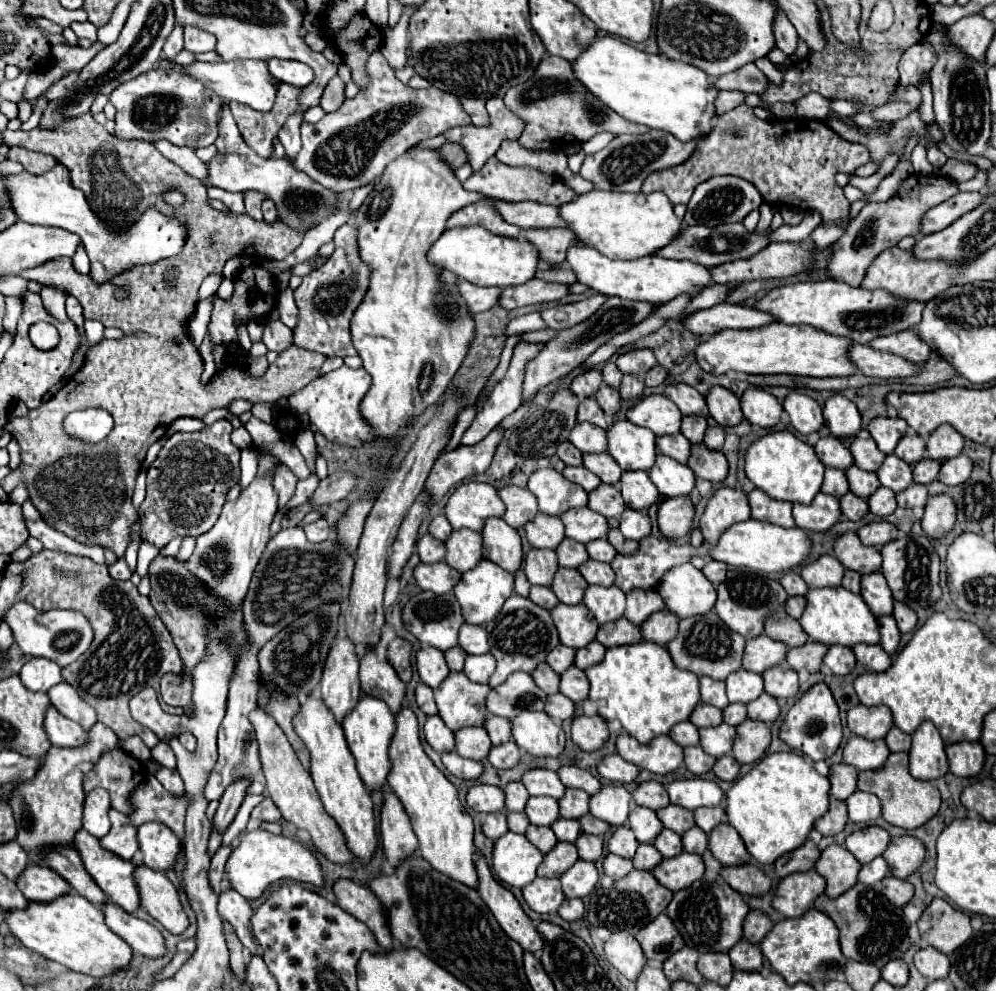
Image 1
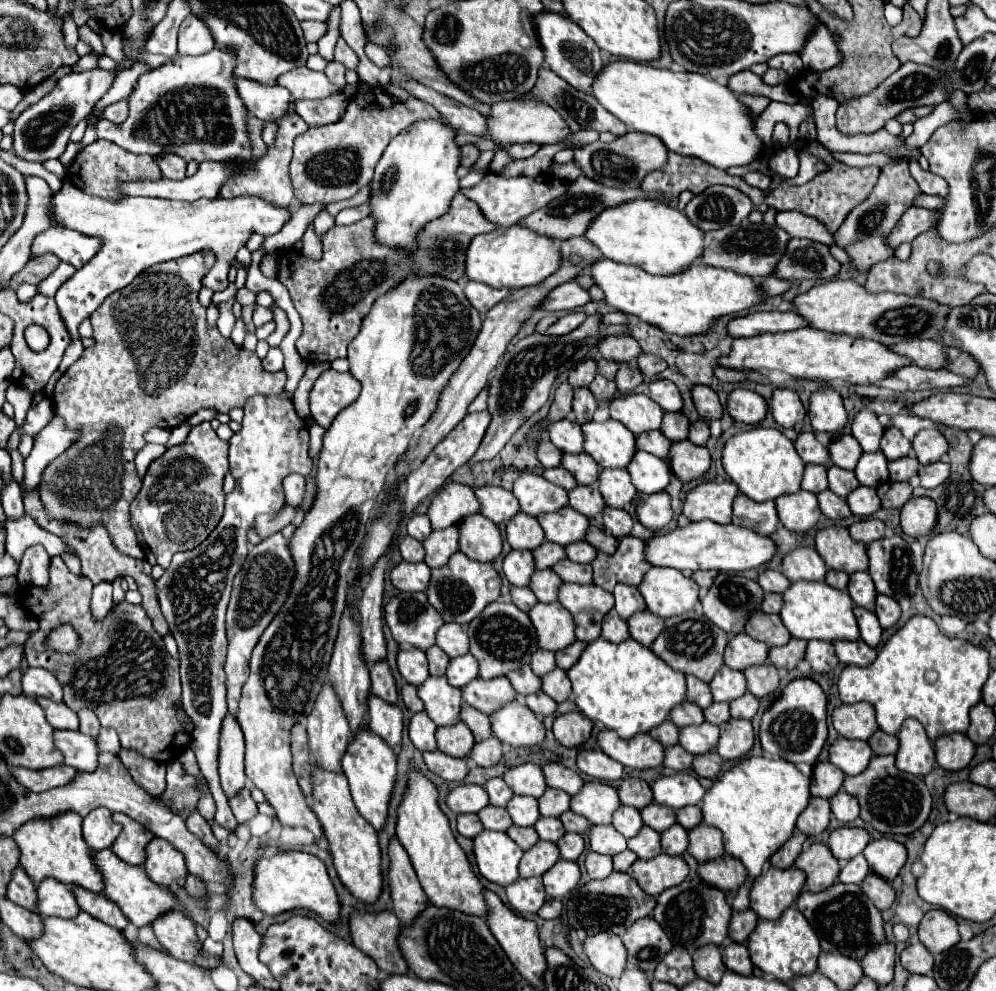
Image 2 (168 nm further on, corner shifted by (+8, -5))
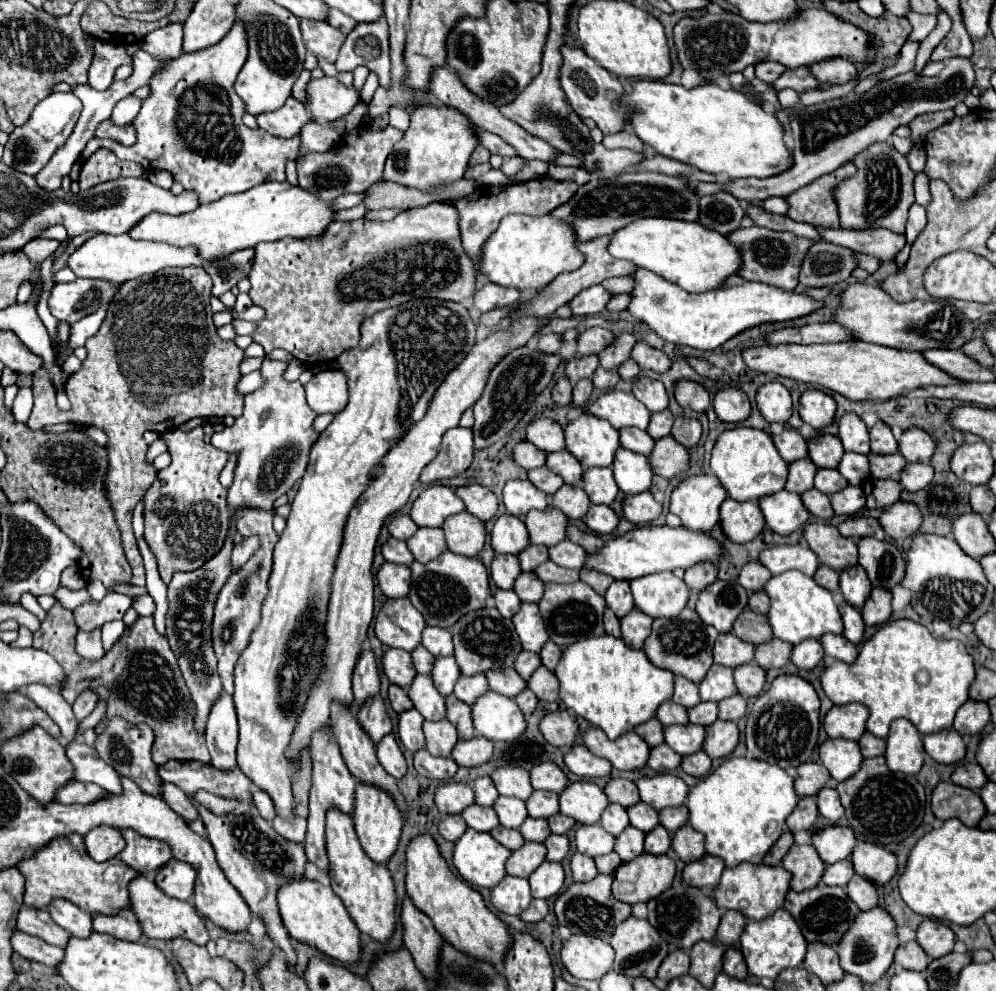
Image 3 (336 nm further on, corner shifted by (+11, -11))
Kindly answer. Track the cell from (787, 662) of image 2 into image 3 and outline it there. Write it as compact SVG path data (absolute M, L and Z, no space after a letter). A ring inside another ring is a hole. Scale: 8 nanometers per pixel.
M774 638L772 642L756 646L756 662L764 670L784 668L790 662L790 656L792 656L792 644L782 642L778 638Z

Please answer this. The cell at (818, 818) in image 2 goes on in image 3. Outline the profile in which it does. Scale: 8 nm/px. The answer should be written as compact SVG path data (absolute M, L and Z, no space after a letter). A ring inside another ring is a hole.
M806 796L800 798L796 810L788 816L786 826L792 834L800 832L800 830L812 830L814 822L818 818L818 806L816 806L816 798L814 796Z

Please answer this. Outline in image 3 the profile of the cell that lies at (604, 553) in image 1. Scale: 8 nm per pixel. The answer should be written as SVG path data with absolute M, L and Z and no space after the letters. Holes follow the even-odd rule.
M562 540L560 544L550 548L550 560L556 562L558 566L564 566L564 568L580 570L586 564L586 558L588 558L586 550L570 540Z

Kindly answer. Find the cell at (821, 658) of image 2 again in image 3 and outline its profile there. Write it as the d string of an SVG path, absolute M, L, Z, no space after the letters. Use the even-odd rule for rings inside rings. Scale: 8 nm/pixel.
M806 640L806 642L800 642L798 646L794 646L792 662L802 670L812 670L820 664L822 656L824 656L824 650L822 650L820 640Z

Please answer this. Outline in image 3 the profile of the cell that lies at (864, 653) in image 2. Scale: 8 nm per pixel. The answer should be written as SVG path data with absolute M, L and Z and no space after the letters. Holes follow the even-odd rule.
M824 634L820 638L822 646L824 646L824 654L828 660L842 660L846 664L856 662L858 658L858 648L848 642L844 636L834 636L834 634Z

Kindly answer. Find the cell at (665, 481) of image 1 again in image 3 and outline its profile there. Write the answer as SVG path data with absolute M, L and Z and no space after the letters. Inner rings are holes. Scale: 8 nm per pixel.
M618 448L612 470L616 484L624 494L640 494L652 486L654 470L648 458L642 454L636 454L626 448Z

